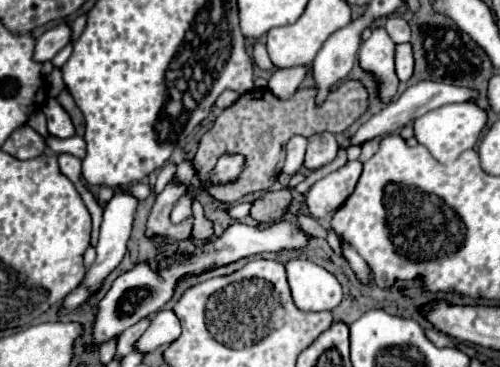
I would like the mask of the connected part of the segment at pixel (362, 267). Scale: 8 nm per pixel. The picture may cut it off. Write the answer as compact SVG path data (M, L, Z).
M339 237L339 243L341 243L341 251L343 251L343 257L351 263L351 267L355 269L355 273L359 275L359 279L363 283L369 283L369 267L367 263L363 261L363 257L353 249L351 243L347 243L343 237Z

